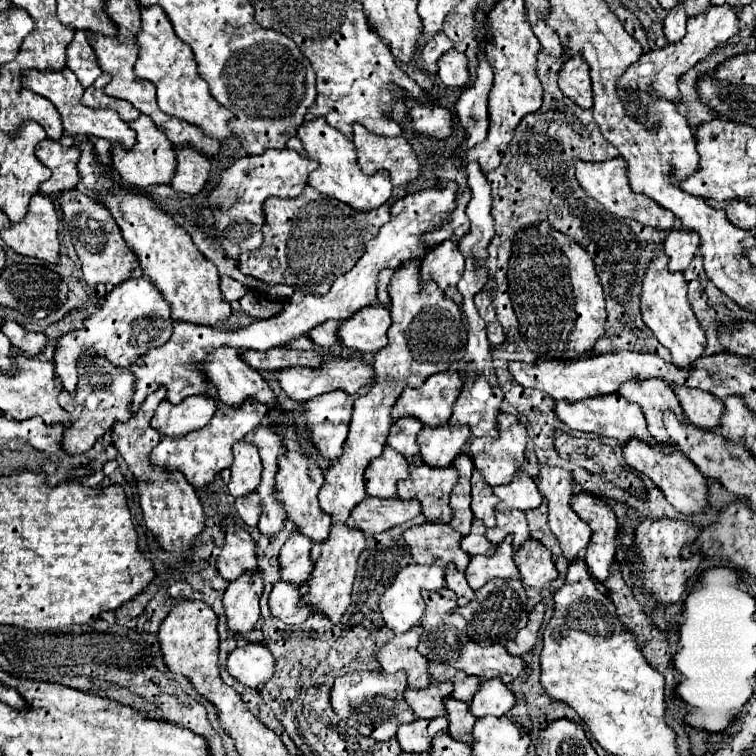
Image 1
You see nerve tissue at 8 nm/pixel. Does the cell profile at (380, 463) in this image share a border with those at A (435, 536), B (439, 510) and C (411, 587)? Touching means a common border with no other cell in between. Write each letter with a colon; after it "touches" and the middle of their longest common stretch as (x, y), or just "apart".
A: apart
B: touches (400, 480)
C: apart

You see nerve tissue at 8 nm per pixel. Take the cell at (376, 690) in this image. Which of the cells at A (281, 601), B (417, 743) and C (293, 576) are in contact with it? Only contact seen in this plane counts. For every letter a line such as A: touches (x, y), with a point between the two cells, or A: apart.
A: apart
B: touches (402, 724)
C: apart

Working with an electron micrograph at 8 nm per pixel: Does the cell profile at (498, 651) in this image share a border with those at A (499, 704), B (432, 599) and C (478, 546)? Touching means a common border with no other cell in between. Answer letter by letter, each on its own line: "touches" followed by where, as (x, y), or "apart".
A: touches (496, 677)
B: touches (460, 652)
C: apart

